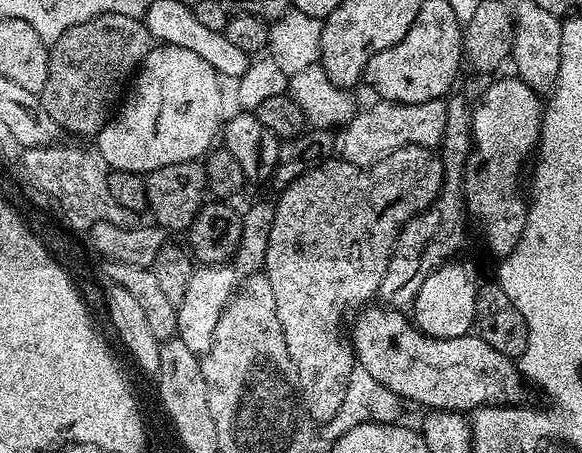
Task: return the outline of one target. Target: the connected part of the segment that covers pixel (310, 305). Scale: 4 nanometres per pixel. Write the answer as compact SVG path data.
M402 146L386 158L374 162L369 168L359 168L350 162L339 158L329 158L315 167L309 168L308 172L301 174L296 181L289 184L280 192L280 201L274 204L274 222L270 226L270 238L266 246L266 258L262 274L270 282L270 290L274 293L274 306L278 306L278 322L282 322L282 334L286 336L286 350L290 350L290 362L296 367L296 386L299 399L302 401L303 411L307 419L332 420L344 407L344 395L348 379L354 367L354 353L352 341L344 324L344 311L359 309L369 303L368 299L376 296L378 286L382 286L382 277L386 274L386 265L390 263L390 254L400 237L400 231L420 212L424 212L440 196L440 190L444 187L444 164L440 161L439 155L431 148L422 146Z

